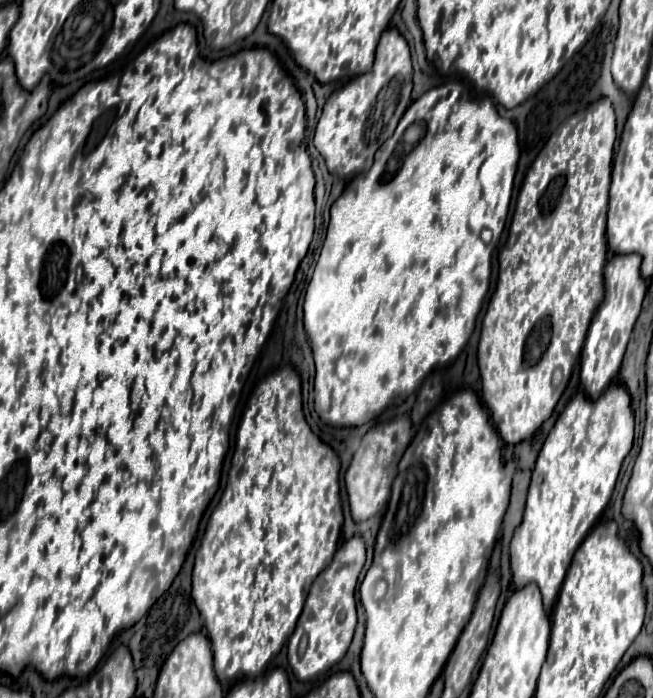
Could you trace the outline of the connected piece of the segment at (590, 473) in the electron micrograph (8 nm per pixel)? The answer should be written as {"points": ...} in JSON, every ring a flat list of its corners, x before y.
{"points":[[611,386,595,402,591,398,585,398,583,394,577,394,567,404,563,414,557,418,553,430,549,432,533,470,527,508,521,524,515,530,509,550,515,588,523,588,525,584,535,582,541,588,547,612,551,612,551,608,555,606,561,582,565,578,565,572,569,568,569,562,577,546,585,540,585,534,589,534,589,530,597,524,599,516,609,504,621,464,629,454,631,444,633,444,633,412,631,412,631,398,623,386]]}

